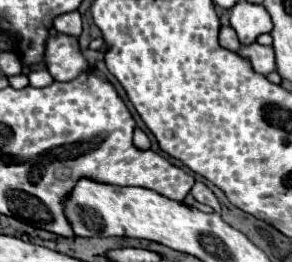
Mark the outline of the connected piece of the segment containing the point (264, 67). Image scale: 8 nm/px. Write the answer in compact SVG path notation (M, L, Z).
M252 43L248 47L240 47L238 55L248 59L252 69L256 73L260 73L260 75L268 75L268 73L272 73L276 69L274 67L274 51L272 51L272 47L264 47L264 45Z

